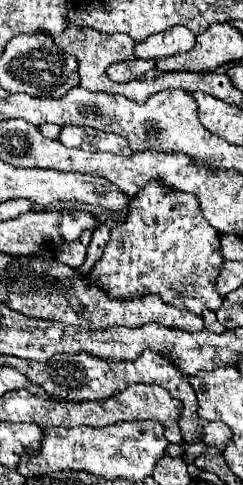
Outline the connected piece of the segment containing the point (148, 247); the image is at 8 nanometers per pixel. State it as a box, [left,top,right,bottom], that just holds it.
[85,184,223,316]

